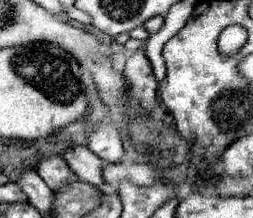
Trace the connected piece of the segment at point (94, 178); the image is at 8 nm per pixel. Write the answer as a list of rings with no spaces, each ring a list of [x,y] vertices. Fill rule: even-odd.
[[[69,144],[63,154],[69,168],[83,180],[93,186],[103,184],[103,160],[95,156],[87,146],[83,144]]]

